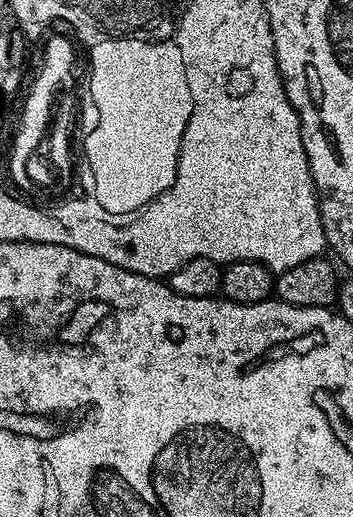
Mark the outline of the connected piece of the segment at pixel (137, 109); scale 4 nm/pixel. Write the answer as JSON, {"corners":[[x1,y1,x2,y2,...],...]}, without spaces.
{"corners":[[105,42,105,46,97,46,97,54,93,54,93,66,93,95,97,96,97,107,101,109,101,130,85,136,85,146,89,149,89,158,97,173,97,190,101,193,101,203,109,206,109,210,133,210,133,206,141,206,145,198,153,198,157,190,165,190,165,186,169,186,169,178,173,178,173,154,177,154,177,134,181,134,181,122,185,122,185,114,189,114,189,90,185,90,185,74,181,74,181,54,177,54,173,46,145,46,145,42]]}

